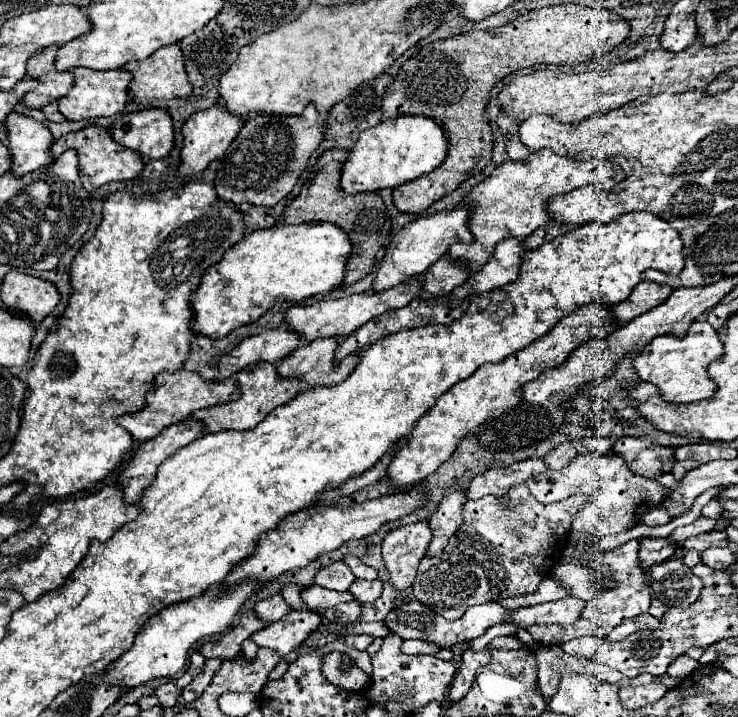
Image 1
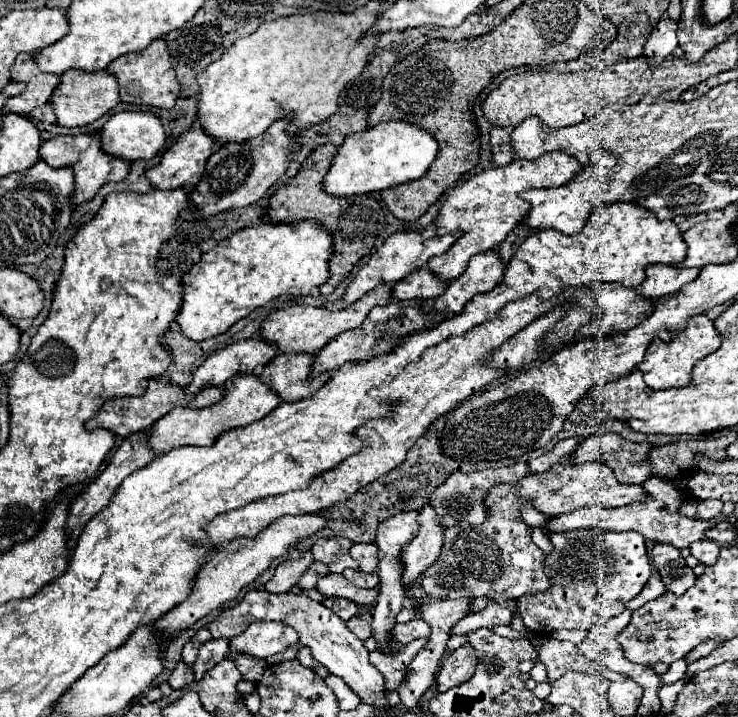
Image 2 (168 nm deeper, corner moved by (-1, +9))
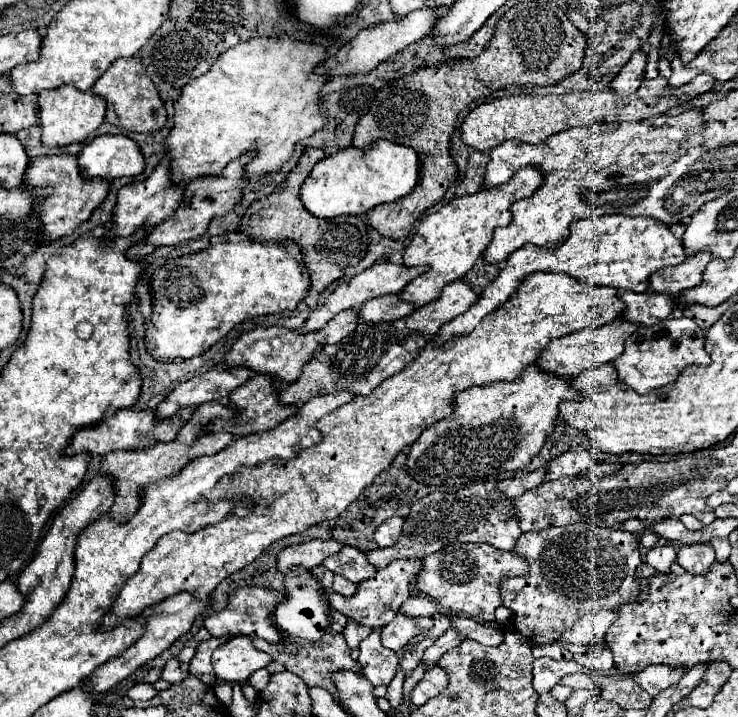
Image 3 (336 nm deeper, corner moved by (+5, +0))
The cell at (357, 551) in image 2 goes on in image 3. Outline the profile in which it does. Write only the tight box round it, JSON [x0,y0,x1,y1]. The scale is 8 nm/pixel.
[366,482,522,568]

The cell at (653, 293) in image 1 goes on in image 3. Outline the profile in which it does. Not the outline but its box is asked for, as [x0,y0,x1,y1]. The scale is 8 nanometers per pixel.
[650,254,710,294]

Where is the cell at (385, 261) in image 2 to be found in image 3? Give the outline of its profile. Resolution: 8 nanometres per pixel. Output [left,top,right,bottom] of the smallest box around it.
[306,260,428,332]

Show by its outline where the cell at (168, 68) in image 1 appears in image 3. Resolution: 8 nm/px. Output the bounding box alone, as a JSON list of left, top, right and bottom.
[94,58,166,132]

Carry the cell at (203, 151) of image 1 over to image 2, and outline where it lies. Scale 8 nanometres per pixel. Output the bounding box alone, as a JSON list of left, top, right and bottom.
[146,127,214,189]

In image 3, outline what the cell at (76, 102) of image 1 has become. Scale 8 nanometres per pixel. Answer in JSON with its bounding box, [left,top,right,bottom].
[38,86,106,146]

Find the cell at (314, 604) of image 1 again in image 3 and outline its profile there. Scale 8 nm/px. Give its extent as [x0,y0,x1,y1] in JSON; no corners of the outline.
[326,558,424,628]

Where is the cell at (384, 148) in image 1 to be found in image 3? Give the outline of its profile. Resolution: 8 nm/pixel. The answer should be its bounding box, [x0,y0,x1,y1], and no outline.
[300,140,420,218]

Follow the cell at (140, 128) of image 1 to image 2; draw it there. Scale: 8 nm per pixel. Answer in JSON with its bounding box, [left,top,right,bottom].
[100,111,166,161]

